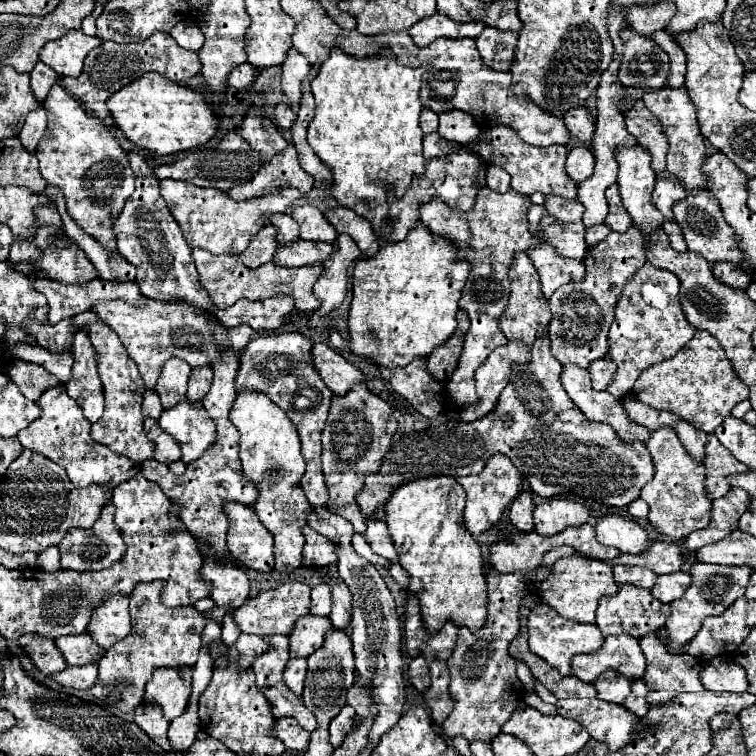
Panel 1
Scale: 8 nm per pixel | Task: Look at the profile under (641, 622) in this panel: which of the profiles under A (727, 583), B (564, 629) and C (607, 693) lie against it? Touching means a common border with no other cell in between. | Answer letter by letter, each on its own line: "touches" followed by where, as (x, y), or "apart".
A: touches (668, 615)
B: touches (599, 630)
C: apart

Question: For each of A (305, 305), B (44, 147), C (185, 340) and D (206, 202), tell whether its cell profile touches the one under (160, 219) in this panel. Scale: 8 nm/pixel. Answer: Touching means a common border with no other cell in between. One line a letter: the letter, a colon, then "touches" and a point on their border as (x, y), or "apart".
A: touches (198, 279)
B: touches (124, 203)
C: touches (196, 307)
D: touches (174, 217)

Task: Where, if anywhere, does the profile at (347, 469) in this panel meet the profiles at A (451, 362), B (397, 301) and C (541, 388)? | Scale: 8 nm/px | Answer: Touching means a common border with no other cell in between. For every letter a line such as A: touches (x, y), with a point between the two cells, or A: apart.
A: apart
B: apart
C: touches (365, 481)

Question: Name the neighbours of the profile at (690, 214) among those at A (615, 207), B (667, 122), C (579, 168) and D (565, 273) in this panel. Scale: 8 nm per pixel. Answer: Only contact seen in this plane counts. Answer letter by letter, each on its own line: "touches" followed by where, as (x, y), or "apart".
A: apart
B: touches (697, 190)
C: apart
D: apart

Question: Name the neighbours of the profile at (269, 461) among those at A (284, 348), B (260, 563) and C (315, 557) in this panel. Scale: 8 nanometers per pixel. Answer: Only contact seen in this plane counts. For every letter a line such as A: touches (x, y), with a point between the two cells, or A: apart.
A: touches (297, 435)
B: touches (271, 535)
C: touches (304, 543)

